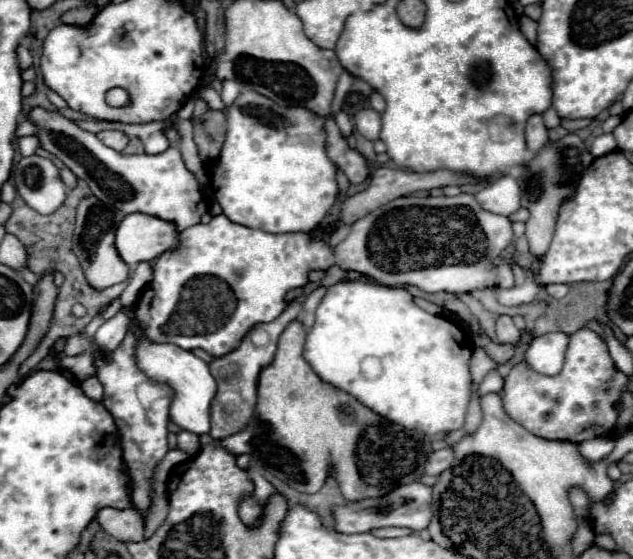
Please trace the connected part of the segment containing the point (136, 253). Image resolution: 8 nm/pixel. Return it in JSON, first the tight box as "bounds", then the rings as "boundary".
{"bounds":[116,214,178,264],"boundary":[[[128,214],[116,230],[116,250],[120,258],[128,264],[140,264],[154,260],[162,252],[176,246],[178,232],[174,224],[148,216],[148,214]]]}

